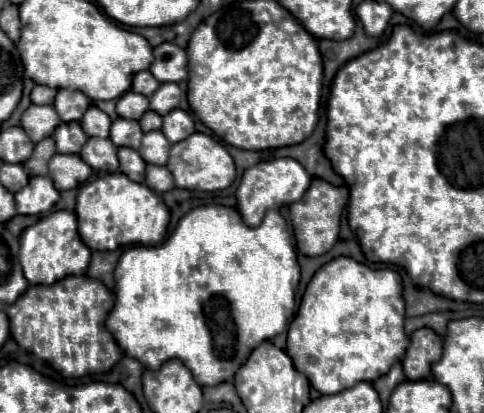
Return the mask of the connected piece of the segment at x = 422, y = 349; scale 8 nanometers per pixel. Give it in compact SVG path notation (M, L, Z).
M418 328L410 336L410 346L404 356L404 374L408 380L424 380L430 376L430 366L434 360L442 358L442 338L432 330L432 328Z

